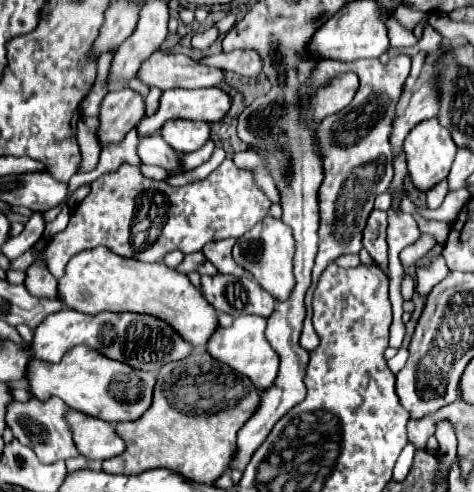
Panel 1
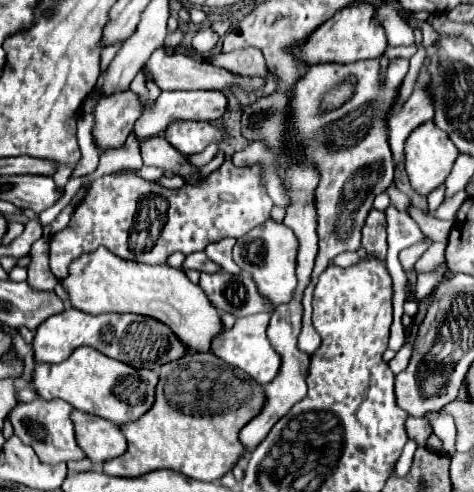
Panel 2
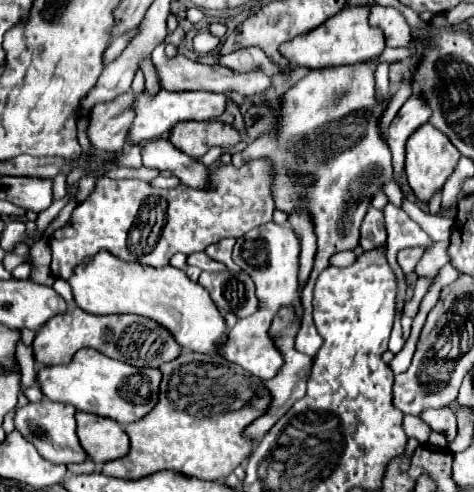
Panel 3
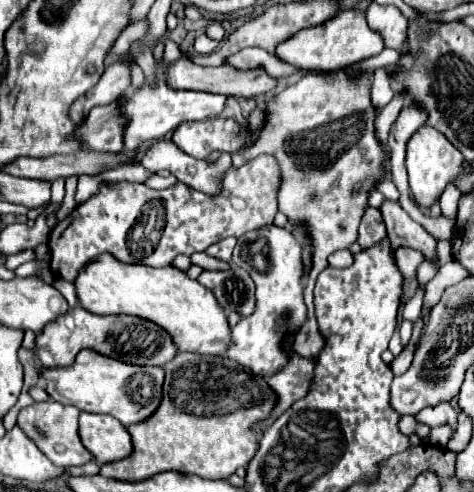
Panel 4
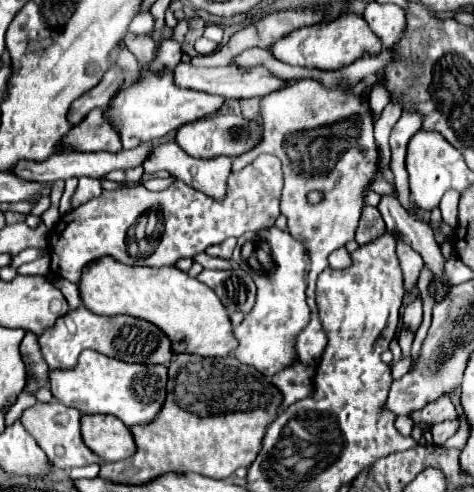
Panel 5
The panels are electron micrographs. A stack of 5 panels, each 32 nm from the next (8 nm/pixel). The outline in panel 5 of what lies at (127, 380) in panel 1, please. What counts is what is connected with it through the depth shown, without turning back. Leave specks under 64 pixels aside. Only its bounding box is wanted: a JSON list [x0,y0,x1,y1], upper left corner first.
[50,352,168,426]

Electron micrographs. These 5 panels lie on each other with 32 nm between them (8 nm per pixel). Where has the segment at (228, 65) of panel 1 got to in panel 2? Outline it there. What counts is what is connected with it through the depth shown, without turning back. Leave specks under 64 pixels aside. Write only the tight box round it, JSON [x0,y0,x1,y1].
[210,48,268,74]

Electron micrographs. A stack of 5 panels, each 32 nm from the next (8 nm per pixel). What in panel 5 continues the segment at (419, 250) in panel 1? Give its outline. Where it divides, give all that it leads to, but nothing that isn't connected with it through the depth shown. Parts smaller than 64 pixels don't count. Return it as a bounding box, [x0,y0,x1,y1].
[396,242,424,292]

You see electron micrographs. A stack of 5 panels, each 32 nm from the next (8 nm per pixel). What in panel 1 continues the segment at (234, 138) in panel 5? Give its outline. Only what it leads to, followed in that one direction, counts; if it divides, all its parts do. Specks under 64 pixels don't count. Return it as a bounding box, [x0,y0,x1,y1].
[160,120,212,152]

